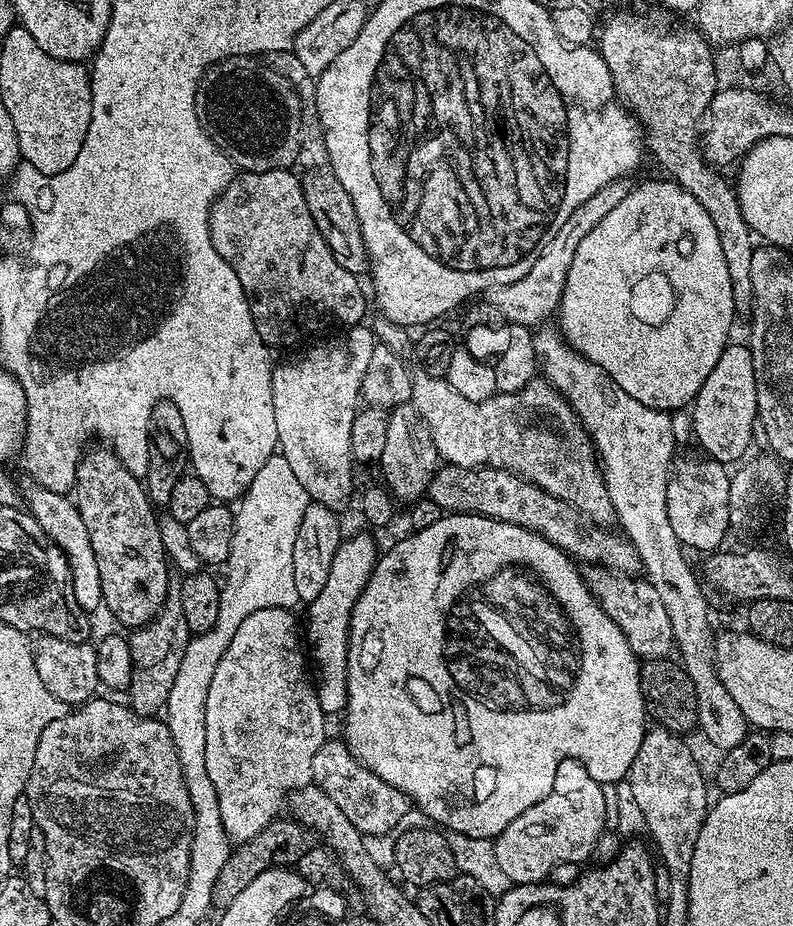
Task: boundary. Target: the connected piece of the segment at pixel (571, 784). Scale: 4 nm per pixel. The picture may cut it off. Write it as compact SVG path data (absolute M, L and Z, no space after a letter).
M581 771L579 775L568 776L564 780L563 775L557 774L552 793L542 798L542 802L534 802L530 810L518 814L518 818L514 818L514 822L510 822L510 826L506 826L506 830L495 837L498 863L512 884L539 884L549 879L552 869L559 863L576 863L580 866L585 863L587 856L589 859L595 853L599 836L605 830L605 799L602 798L601 784L597 780L590 778L590 774L585 771Z

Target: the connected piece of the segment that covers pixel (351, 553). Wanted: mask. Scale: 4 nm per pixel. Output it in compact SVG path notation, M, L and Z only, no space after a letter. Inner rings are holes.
M360 532L357 536L341 539L338 550L334 554L334 562L330 566L330 575L326 577L326 583L322 585L322 590L318 593L318 598L307 601L308 608L308 638L306 634L306 644L310 650L310 660L312 663L313 684L318 694L319 706L326 716L332 716L338 712L343 713L348 705L348 639L350 638L350 618L370 574L374 570L378 559L376 552L376 540L366 533Z

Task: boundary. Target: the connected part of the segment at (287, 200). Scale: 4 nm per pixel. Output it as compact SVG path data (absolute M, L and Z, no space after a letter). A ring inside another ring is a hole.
M286 168L265 172L241 171L233 175L226 190L220 192L210 210L210 238L214 248L218 254L222 254L222 258L226 258L234 274L238 274L238 282L242 282L258 334L272 350L277 350L283 344L296 344L303 336L319 337L329 330L351 328L359 325L364 316L364 288L360 285L361 281L350 274L350 270L334 262L334 254L330 254L326 238L322 238L322 234L318 234L318 226L314 226L310 206L306 206L300 176L294 173Z

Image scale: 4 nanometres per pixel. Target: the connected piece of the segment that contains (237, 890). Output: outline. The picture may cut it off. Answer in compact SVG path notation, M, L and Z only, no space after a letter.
M291 818L270 821L266 830L262 830L262 834L254 834L254 838L250 838L245 844L235 845L229 851L226 866L222 866L222 871L218 873L218 878L214 882L213 905L227 906L234 902L234 898L238 898L238 894L242 894L242 890L246 890L246 886L250 886L250 882L258 878L258 874L262 874L275 864L294 866L302 858L302 854L306 854L306 850L317 847L317 844L316 833L305 824L299 824Z

